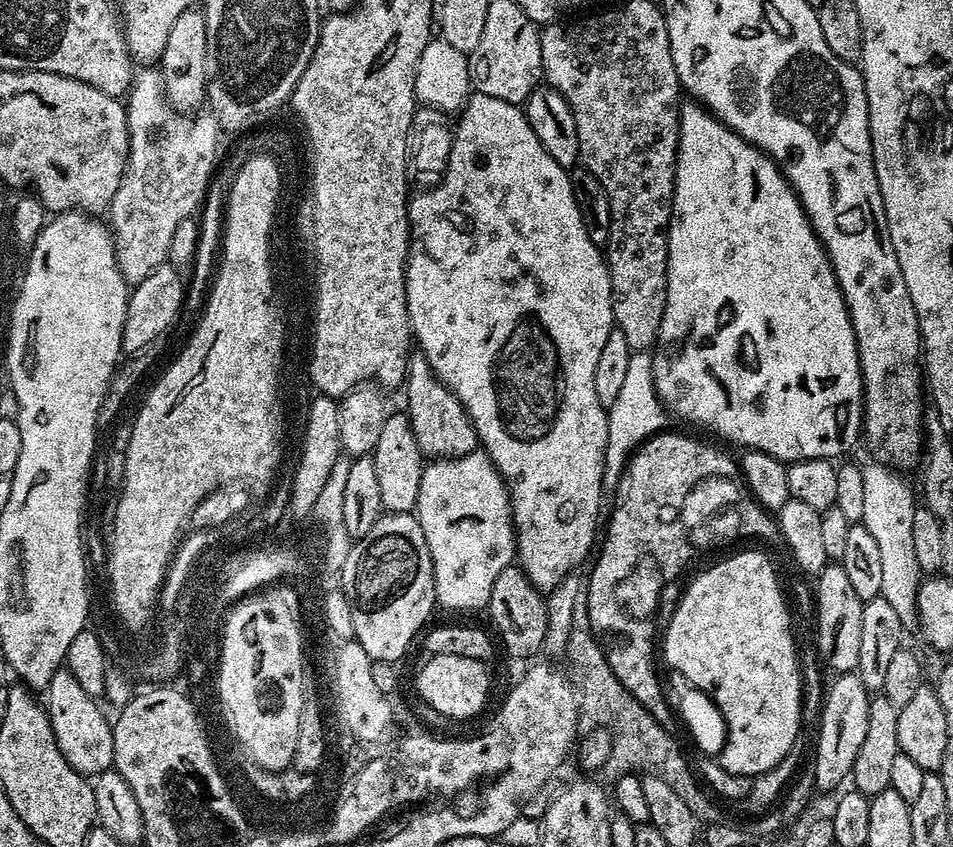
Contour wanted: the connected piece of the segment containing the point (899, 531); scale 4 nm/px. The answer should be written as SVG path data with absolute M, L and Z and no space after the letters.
M884 462L862 466L864 485L864 511L862 523L876 539L882 557L882 590L880 595L890 602L898 618L906 626L917 623L916 595L920 589L922 573L918 558L914 558L914 510L918 507L911 488L904 482L899 471Z

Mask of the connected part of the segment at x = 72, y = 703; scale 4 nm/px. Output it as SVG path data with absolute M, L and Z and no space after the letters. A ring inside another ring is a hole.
M61 670L50 678L46 689L46 711L50 718L50 726L54 730L54 738L58 750L62 750L62 758L74 766L83 776L95 778L113 767L114 738L112 724L104 717L99 708L97 697L86 694L82 686L74 679L74 674Z

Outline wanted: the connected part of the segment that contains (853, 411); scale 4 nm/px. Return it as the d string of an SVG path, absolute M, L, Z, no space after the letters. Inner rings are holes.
M688 98L688 99L685 99L685 100L684 100L684 101L683 101L683 103L681 103L681 106L680 106L680 141L679 141L679 142L678 142L678 150L677 150L677 151L676 151L676 173L675 173L675 174L674 174L674 190L673 190L673 191L672 191L672 217L671 217L671 218L669 218L669 220L668 220L668 269L667 269L667 270L666 270L666 310L665 310L665 311L664 311L664 313L663 313L663 314L662 314L662 326L661 326L661 327L660 327L660 329L659 329L659 330L658 330L658 334L657 334L657 335L656 335L656 343L655 343L655 345L654 345L654 351L653 351L653 352L652 352L652 353L651 353L651 355L652 355L652 354L653 354L653 356L650 356L650 383L651 383L651 385L652 385L652 387L653 387L653 388L655 388L655 390L656 390L656 395L657 395L657 396L659 396L659 397L660 397L660 403L661 403L661 404L663 404L663 405L664 405L664 407L665 407L665 409L667 409L667 411L668 411L668 412L669 412L669 413L671 413L671 415L672 415L672 412L673 412L673 414L674 414L674 415L676 415L676 416L677 416L677 418L678 418L678 419L680 419L680 420L685 420L685 422L686 422L686 423L688 423L688 424L697 424L697 426L698 426L698 427L700 427L700 428L709 428L709 430L710 430L710 431L712 431L712 432L713 432L713 434L714 434L714 435L716 435L716 436L721 436L721 438L722 438L722 439L724 439L724 440L729 440L729 442L730 442L730 443L732 443L732 444L741 444L741 446L742 446L742 447L741 447L741 449L744 449L744 450L755 450L755 451L757 451L757 452L765 452L765 453L766 453L766 454L770 454L770 455L771 455L771 456L773 456L773 457L774 457L774 458L778 458L778 459L779 459L779 460L783 460L783 461L785 461L785 462L793 462L793 461L799 461L799 460L808 460L808 459L820 459L820 460L829 460L829 461L831 461L831 462L832 462L832 461L835 461L835 460L836 460L836 459L837 459L837 458L840 458L840 457L836 457L836 458L835 458L835 456L840 456L840 455L842 455L842 454L843 454L843 452L848 452L848 451L850 451L850 450L851 450L851 448L852 448L852 447L854 447L854 446L855 446L855 444L856 444L856 439L857 439L857 440L858 440L858 441L859 441L859 440L860 440L860 439L861 439L861 436L862 436L862 421L863 421L863 418L864 418L864 375L863 375L863 374L862 374L862 370L861 370L861 369L860 369L860 359L859 359L859 358L858 358L858 346L857 346L857 345L856 345L856 335L855 335L855 334L854 334L854 330L853 330L853 329L852 329L852 319L851 319L851 318L850 318L850 314L849 314L849 313L848 313L848 307L847 307L847 306L846 306L846 302L845 302L845 301L844 301L844 295L843 295L843 294L842 294L842 290L841 290L841 289L840 289L840 287L839 287L839 286L838 286L838 282L837 282L837 281L836 281L836 275L835 275L835 274L834 274L834 270L833 270L833 269L832 269L832 264L831 264L831 262L830 262L830 261L829 261L829 260L828 260L828 256L827 256L827 254L825 254L825 252L824 252L824 247L822 247L822 245L821 245L821 244L820 244L820 240L819 240L819 239L818 239L818 237L817 237L817 236L816 236L816 232L815 232L815 231L814 231L814 230L813 230L813 228L812 228L812 224L811 224L811 223L810 223L810 221L808 221L808 216L807 216L807 214L805 214L805 213L804 213L804 207L803 207L803 206L802 206L802 205L801 205L801 204L800 204L800 199L798 199L798 198L797 198L797 196L796 196L796 192L795 192L795 190L794 190L794 189L793 189L793 188L792 188L792 185L791 185L791 184L789 184L789 182L788 182L788 179L787 179L787 178L786 178L786 177L785 177L785 176L784 176L784 173L783 173L783 172L781 172L781 171L780 171L780 166L779 166L779 164L776 164L776 163L775 163L775 162L773 162L773 160L772 160L772 159L771 159L771 158L770 158L770 157L768 157L768 155L767 155L767 154L766 154L766 153L765 153L765 152L764 152L764 151L762 151L762 149L761 149L761 148L756 148L756 147L754 147L754 146L753 146L753 145L752 145L752 144L751 144L751 143L750 143L750 142L749 142L749 141L748 141L748 140L744 140L744 139L743 139L743 138L741 138L741 137L740 137L740 135L738 135L738 133L736 133L736 132L735 132L735 130L734 130L734 129L733 129L733 128L727 128L727 127L726 127L726 126L725 126L725 125L724 125L724 123L723 123L723 122L721 122L721 120L719 120L719 119L718 119L718 118L717 118L717 116L713 116L713 115L712 115L712 113L711 113L711 112L709 112L709 111L708 111L708 109L707 109L707 108L705 108L705 107L704 107L704 105L703 105L703 104L701 104L701 103L699 103L699 102L697 102L697 101L696 101L696 100L695 100L695 99L692 99L692 98Z

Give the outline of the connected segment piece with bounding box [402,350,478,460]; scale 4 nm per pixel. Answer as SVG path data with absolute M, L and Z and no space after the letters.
M419 350L408 358L408 375L402 385L402 393L408 399L406 415L418 438L418 450L432 460L453 460L477 451L476 427L466 414L462 402L432 373L432 367Z

